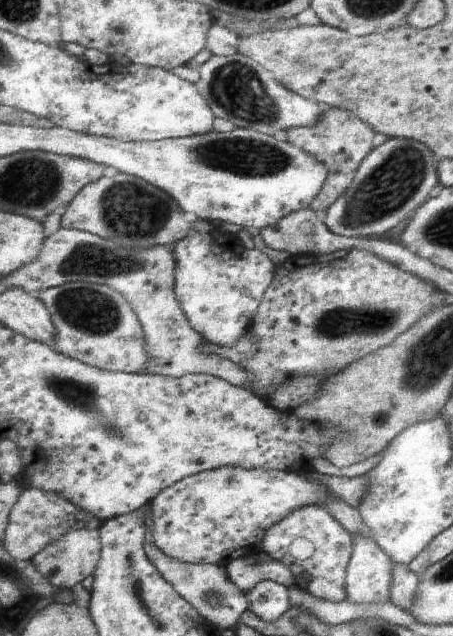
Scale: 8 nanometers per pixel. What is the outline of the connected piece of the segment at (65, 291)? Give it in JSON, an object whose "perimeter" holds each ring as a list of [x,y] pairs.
{"perimeter":[[[69,282],[38,293],[56,329],[53,350],[97,369],[115,373],[142,374],[149,355],[143,327],[124,295],[111,286]]]}

